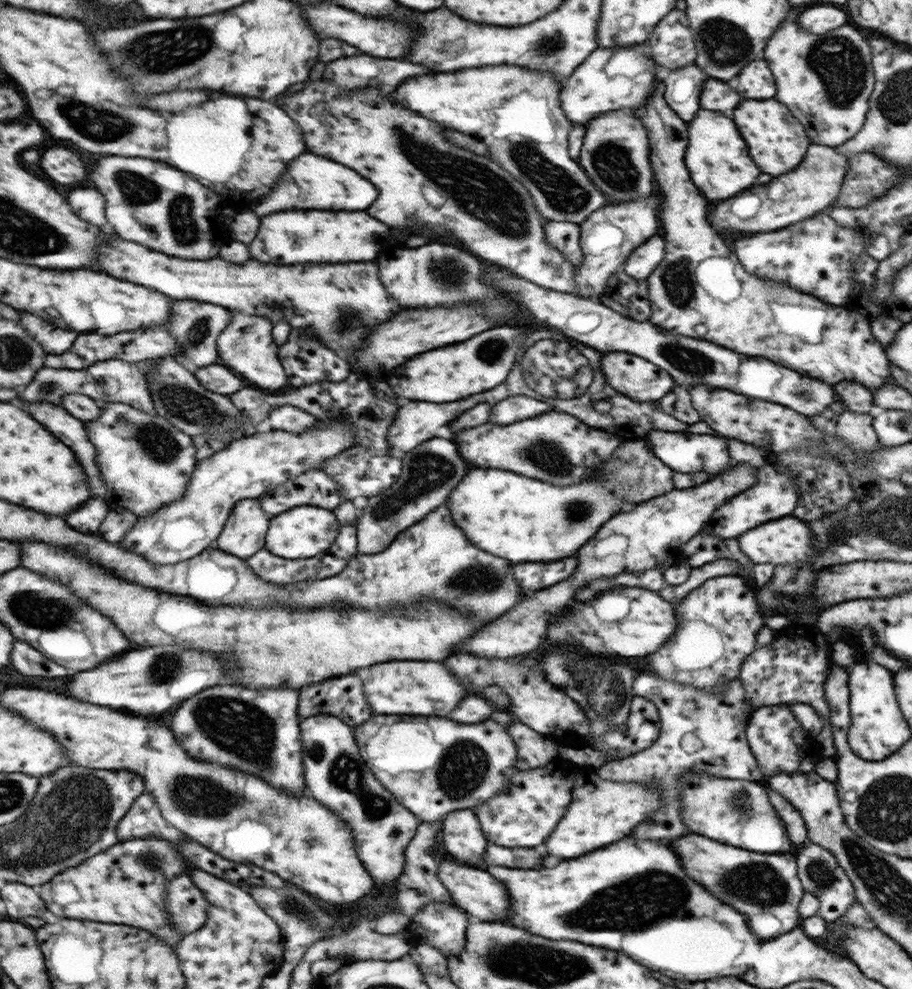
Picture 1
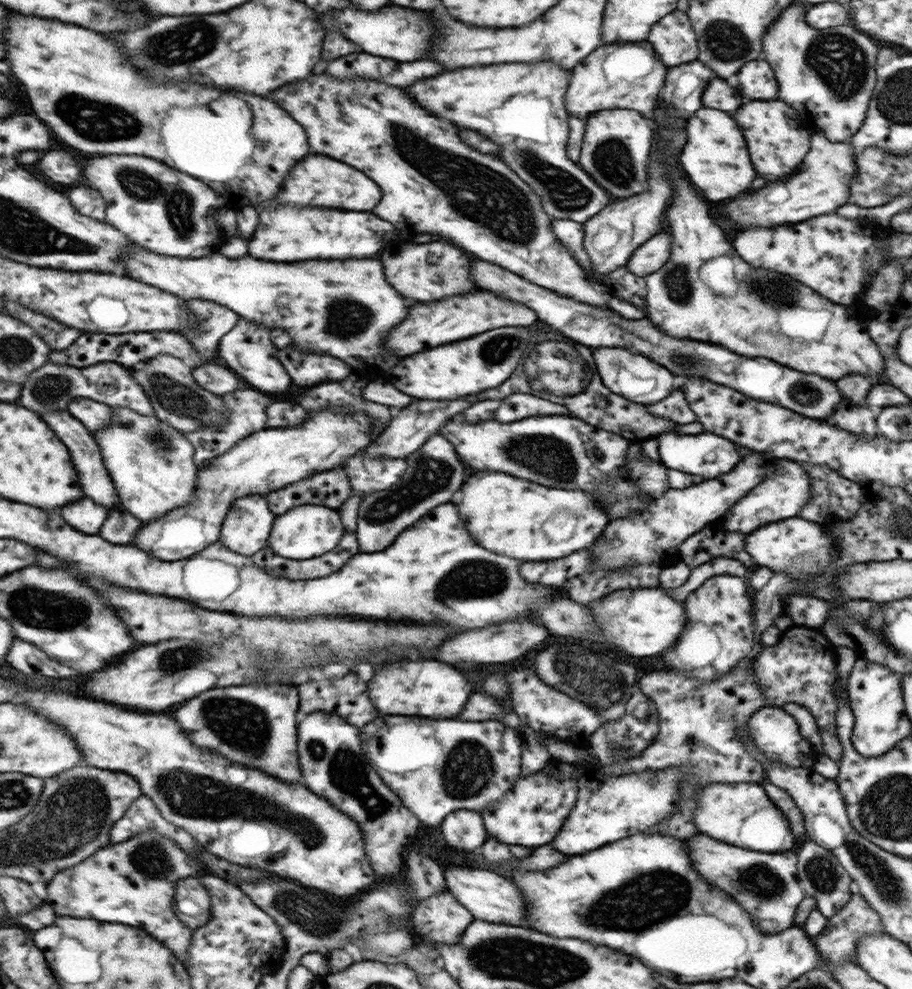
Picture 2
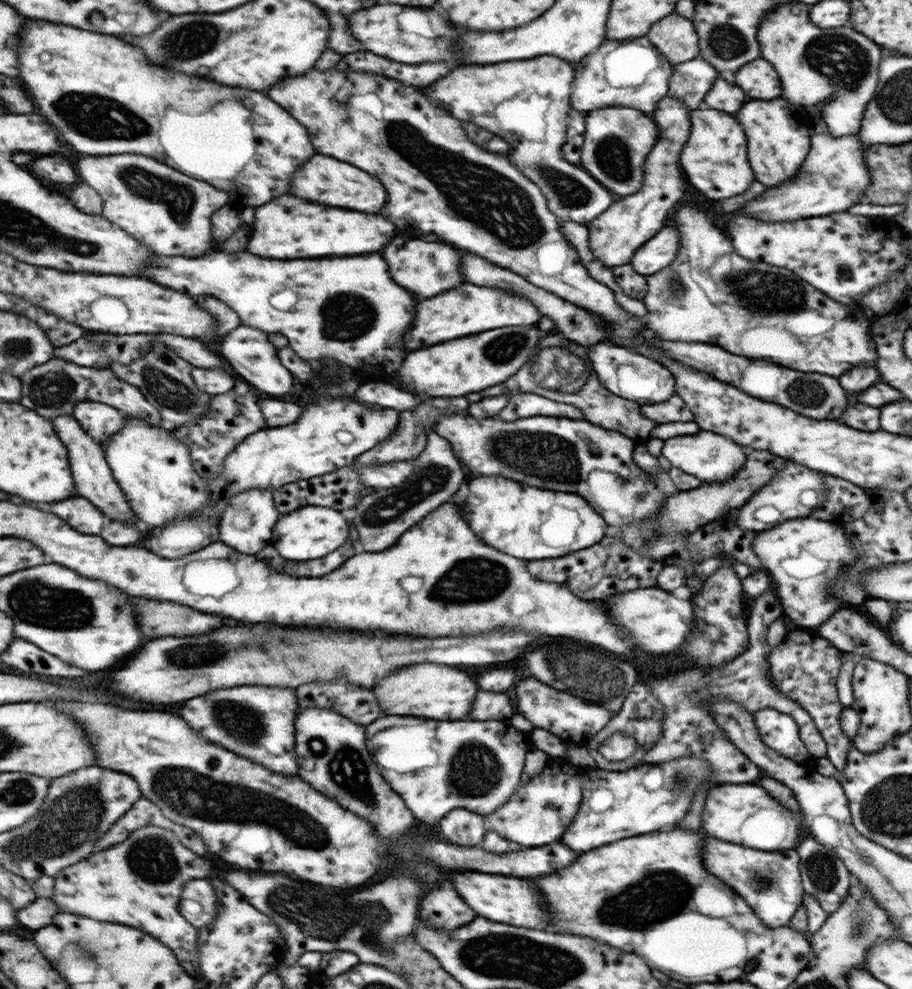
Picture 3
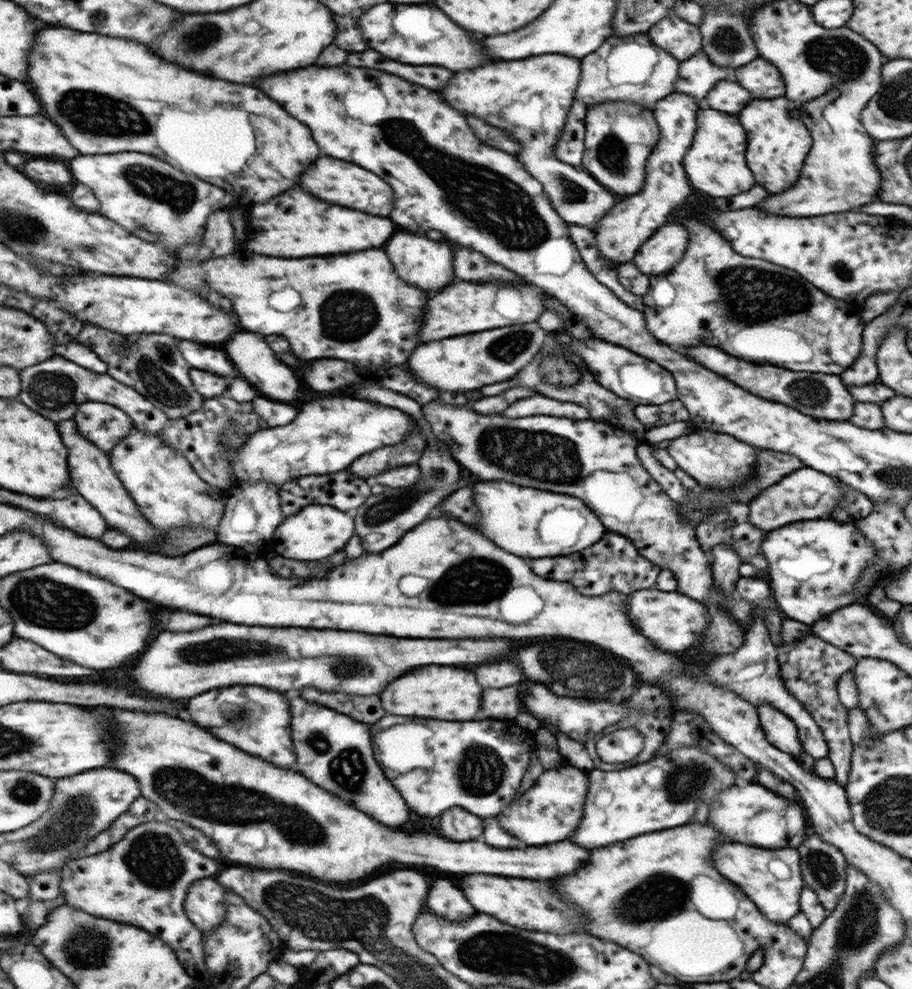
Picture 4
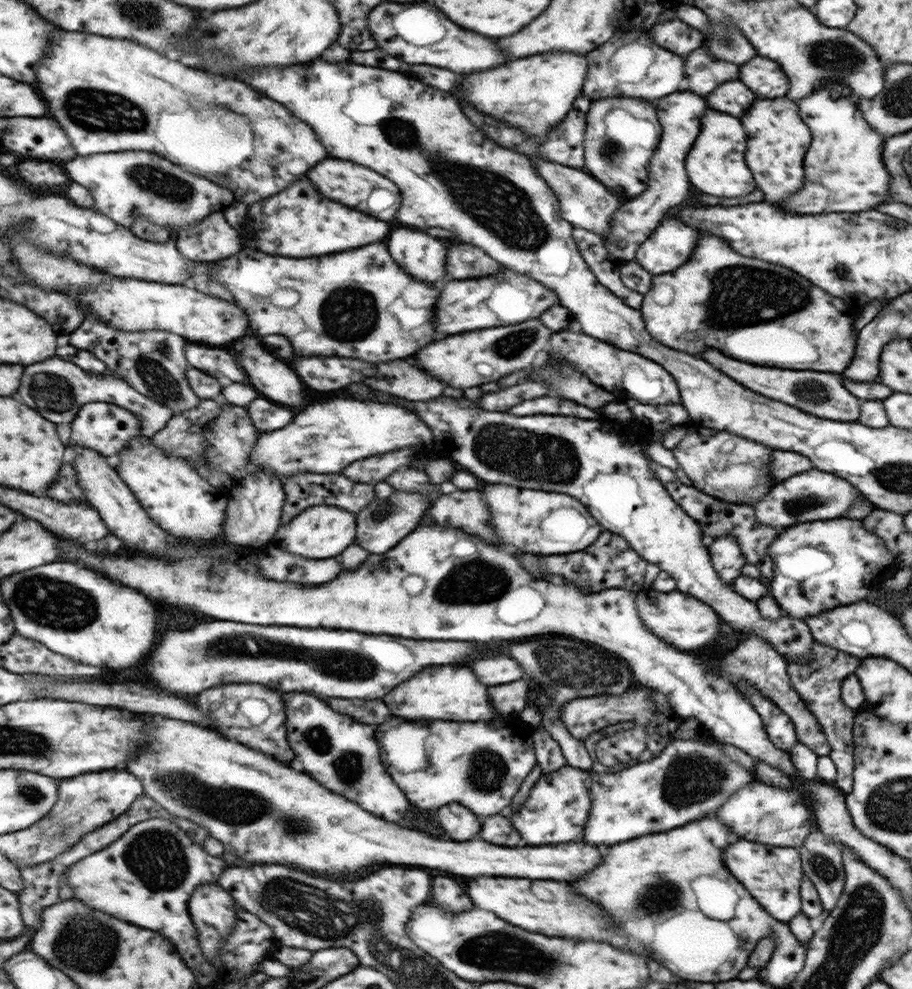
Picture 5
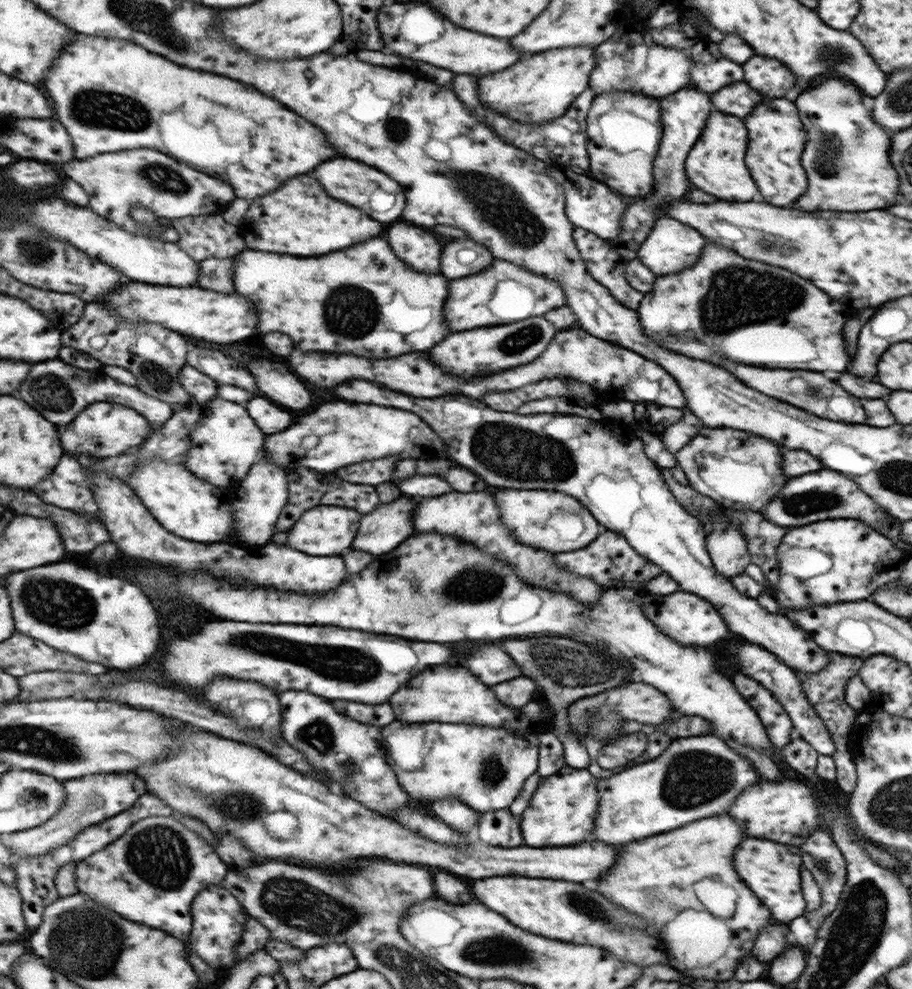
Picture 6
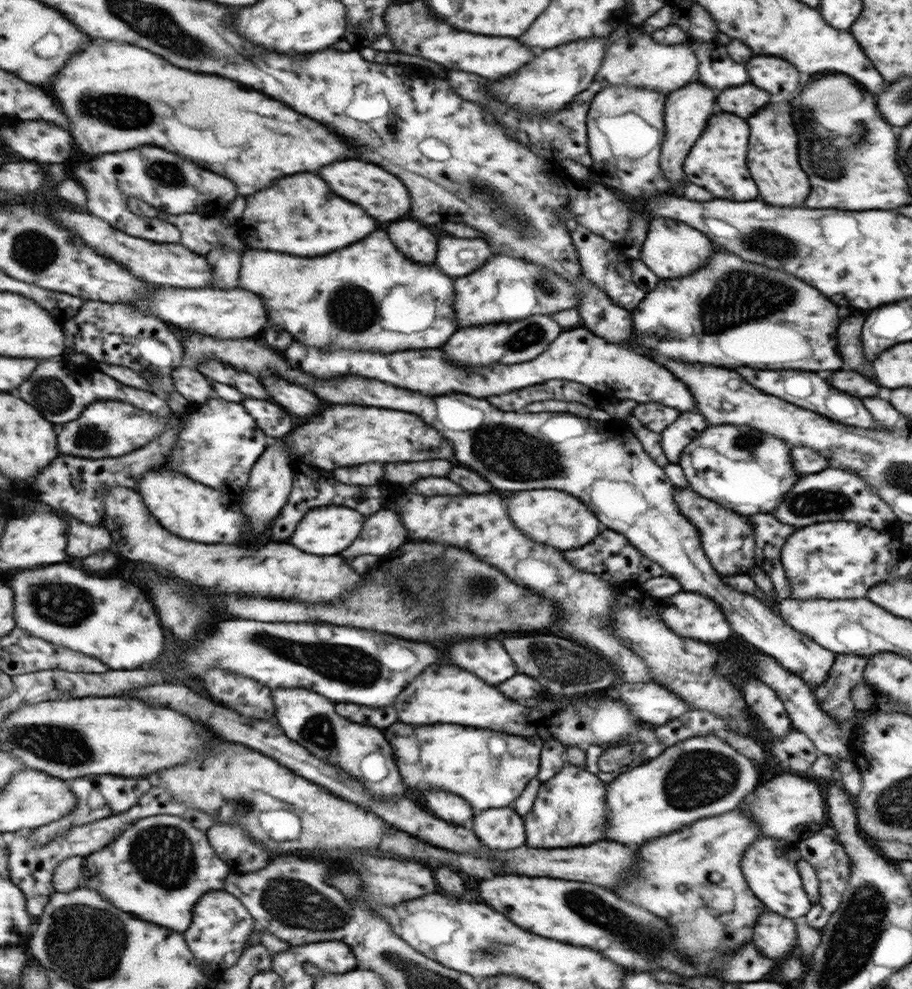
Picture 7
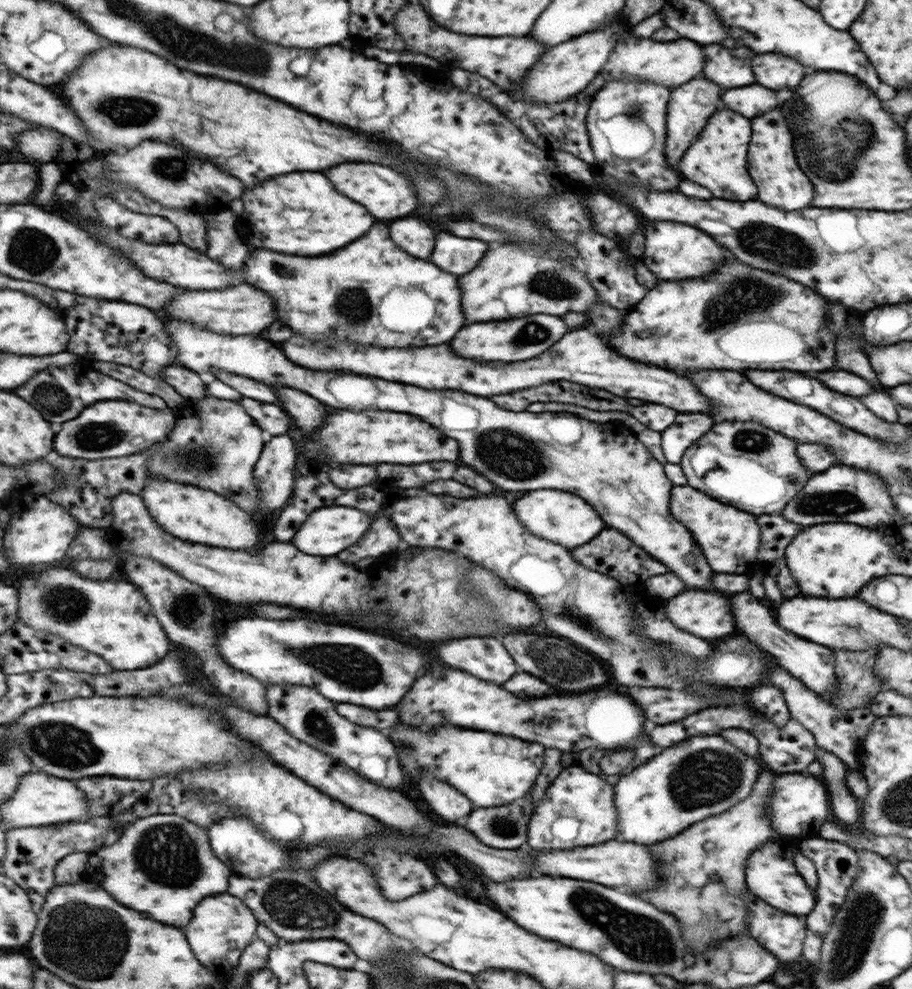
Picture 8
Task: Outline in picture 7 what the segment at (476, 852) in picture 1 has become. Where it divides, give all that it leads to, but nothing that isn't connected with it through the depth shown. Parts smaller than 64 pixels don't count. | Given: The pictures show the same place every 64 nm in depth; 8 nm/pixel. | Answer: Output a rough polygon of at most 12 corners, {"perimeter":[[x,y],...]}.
{"perimeter":[[425,791],[435,817],[468,827],[475,814],[465,800],[445,791]]}

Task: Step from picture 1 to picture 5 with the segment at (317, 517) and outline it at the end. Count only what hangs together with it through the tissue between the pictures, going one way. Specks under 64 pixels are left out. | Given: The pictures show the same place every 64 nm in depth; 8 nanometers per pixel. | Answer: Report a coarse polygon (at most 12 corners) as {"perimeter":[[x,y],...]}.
{"perimeter":[[311,506],[279,528],[275,544],[305,558],[339,556],[355,516]]}

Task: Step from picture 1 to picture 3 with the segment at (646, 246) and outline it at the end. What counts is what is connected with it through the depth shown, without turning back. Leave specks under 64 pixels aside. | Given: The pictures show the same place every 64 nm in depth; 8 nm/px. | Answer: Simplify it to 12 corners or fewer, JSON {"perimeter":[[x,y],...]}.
{"perimeter":[[661,228],[630,260],[641,276],[661,271],[678,252],[677,230]]}

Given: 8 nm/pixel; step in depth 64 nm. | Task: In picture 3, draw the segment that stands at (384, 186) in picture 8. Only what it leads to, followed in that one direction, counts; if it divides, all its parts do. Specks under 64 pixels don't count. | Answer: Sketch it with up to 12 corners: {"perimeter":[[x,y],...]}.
{"perimeter":[[323,154],[295,174],[291,194],[379,212],[383,186]]}

